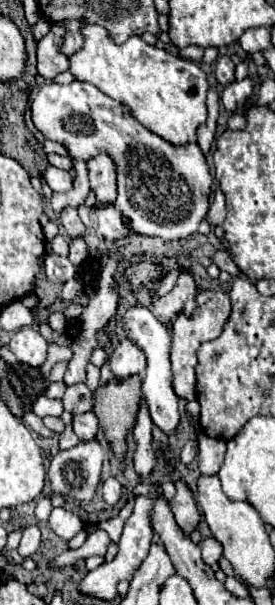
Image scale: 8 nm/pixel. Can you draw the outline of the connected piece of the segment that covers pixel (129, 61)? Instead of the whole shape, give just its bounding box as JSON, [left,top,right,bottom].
[70,25,208,145]

